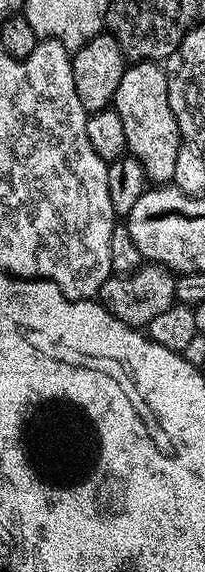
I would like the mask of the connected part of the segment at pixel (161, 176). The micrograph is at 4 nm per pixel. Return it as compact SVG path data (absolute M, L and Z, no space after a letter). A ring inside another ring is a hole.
M155 61L124 66L113 109L121 117L121 125L125 125L128 152L141 163L141 169L145 169L148 184L170 184L173 180L173 169L177 165L181 136L177 117L173 117L173 109L169 109L166 70Z

